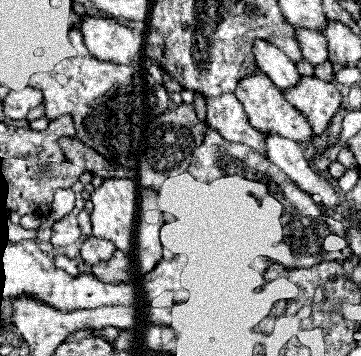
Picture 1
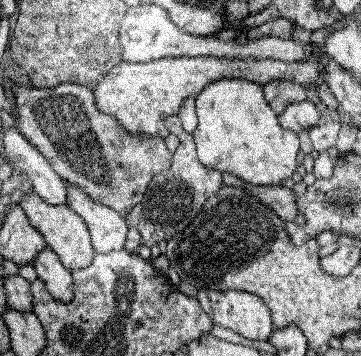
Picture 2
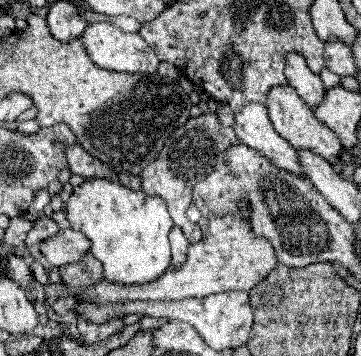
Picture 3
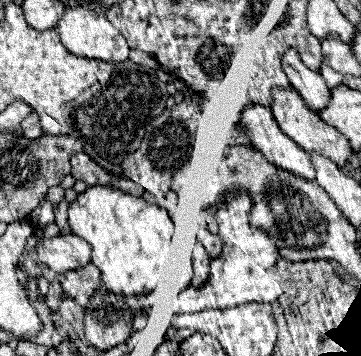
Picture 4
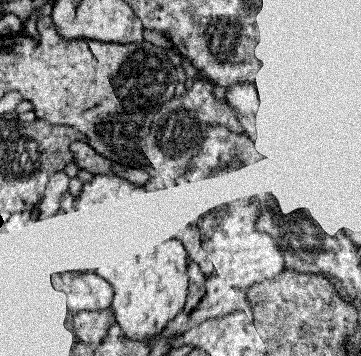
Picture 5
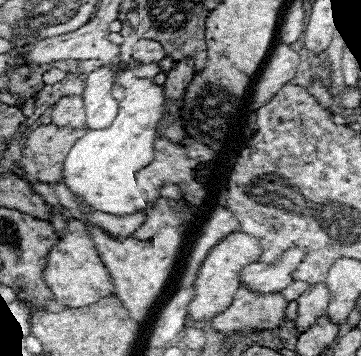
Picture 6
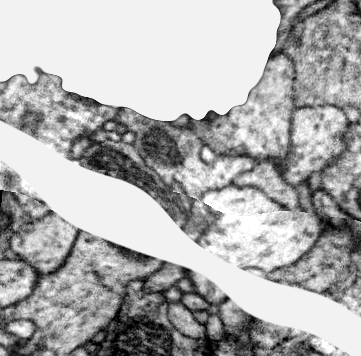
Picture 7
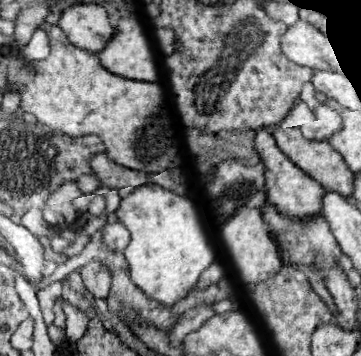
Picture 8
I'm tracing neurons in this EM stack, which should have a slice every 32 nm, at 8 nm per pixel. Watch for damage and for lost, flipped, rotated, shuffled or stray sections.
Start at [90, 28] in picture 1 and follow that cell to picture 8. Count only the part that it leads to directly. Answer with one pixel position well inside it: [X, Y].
[132, 54]

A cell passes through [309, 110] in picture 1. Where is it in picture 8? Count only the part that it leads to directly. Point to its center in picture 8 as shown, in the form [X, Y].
[358, 140]

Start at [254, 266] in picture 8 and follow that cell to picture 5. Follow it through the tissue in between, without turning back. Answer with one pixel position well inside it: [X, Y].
[231, 255]

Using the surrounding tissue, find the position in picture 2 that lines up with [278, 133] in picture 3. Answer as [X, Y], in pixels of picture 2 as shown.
[81, 217]

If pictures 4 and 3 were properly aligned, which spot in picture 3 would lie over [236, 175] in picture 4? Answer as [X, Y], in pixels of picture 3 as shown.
[237, 180]

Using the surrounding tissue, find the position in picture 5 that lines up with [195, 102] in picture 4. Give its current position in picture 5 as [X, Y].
[205, 85]

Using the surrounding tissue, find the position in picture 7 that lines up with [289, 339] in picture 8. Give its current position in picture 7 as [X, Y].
[360, 46]

